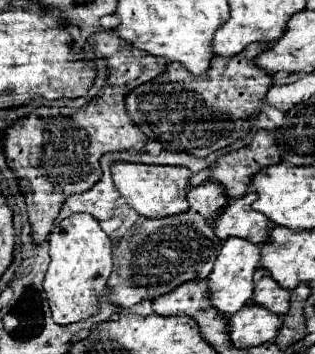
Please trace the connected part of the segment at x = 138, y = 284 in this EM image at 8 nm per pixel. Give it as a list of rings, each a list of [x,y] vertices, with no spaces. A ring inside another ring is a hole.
[[[205,181],[199,187],[187,191],[189,209],[163,217],[147,219],[141,217],[125,237],[121,237],[113,249],[115,269],[109,277],[109,301],[123,311],[133,309],[143,299],[157,299],[165,293],[171,293],[181,283],[193,279],[207,279],[211,273],[213,261],[219,255],[221,241],[213,233],[213,219],[225,207],[227,197],[219,183]]]

